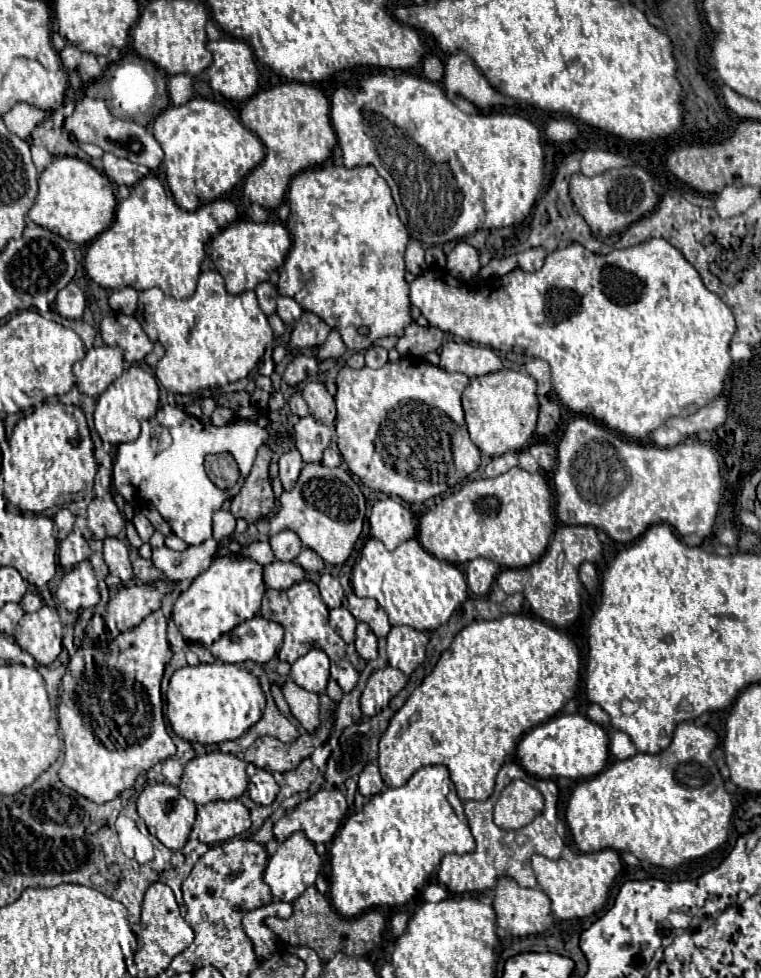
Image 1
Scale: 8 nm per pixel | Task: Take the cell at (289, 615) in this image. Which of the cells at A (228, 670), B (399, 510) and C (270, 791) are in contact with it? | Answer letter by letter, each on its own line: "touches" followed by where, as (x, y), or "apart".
A: apart
B: apart
C: apart

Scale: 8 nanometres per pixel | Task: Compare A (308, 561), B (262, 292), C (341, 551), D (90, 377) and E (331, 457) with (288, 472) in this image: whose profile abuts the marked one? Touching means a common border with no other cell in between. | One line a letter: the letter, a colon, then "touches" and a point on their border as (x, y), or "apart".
A: apart
B: apart
C: touches (295, 481)
D: apart
E: apart

